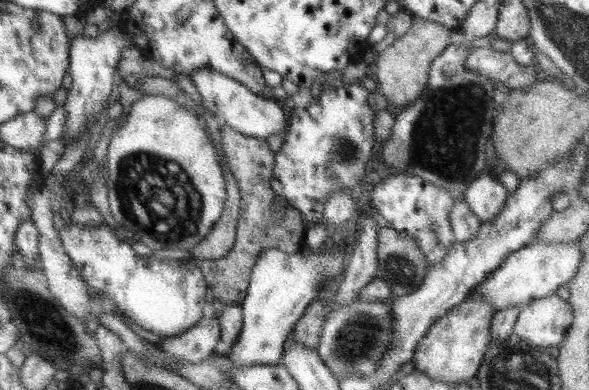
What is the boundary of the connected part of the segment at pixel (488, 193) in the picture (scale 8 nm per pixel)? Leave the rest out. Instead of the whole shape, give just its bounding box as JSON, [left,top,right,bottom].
[463,173,508,223]

